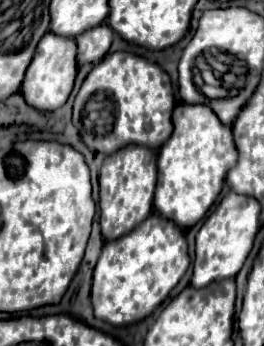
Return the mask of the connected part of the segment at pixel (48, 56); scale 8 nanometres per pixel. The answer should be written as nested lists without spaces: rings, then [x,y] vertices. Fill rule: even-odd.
[[[46,33],[36,47],[34,59],[26,71],[20,93],[24,95],[26,103],[30,103],[34,109],[54,111],[68,101],[74,87],[74,79],[76,79],[76,41],[54,33]]]

